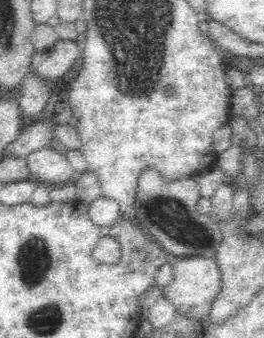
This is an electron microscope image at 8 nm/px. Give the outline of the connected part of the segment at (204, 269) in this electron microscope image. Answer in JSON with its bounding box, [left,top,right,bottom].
[164,258,222,320]

